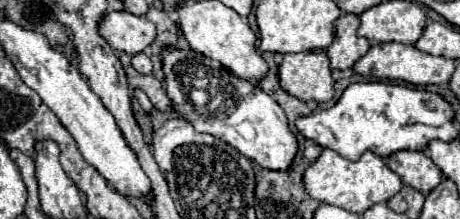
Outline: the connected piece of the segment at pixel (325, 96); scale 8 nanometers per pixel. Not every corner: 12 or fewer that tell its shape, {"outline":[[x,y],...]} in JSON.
{"outline":[[326,50],[286,54],[278,76],[298,100],[328,102]]}

